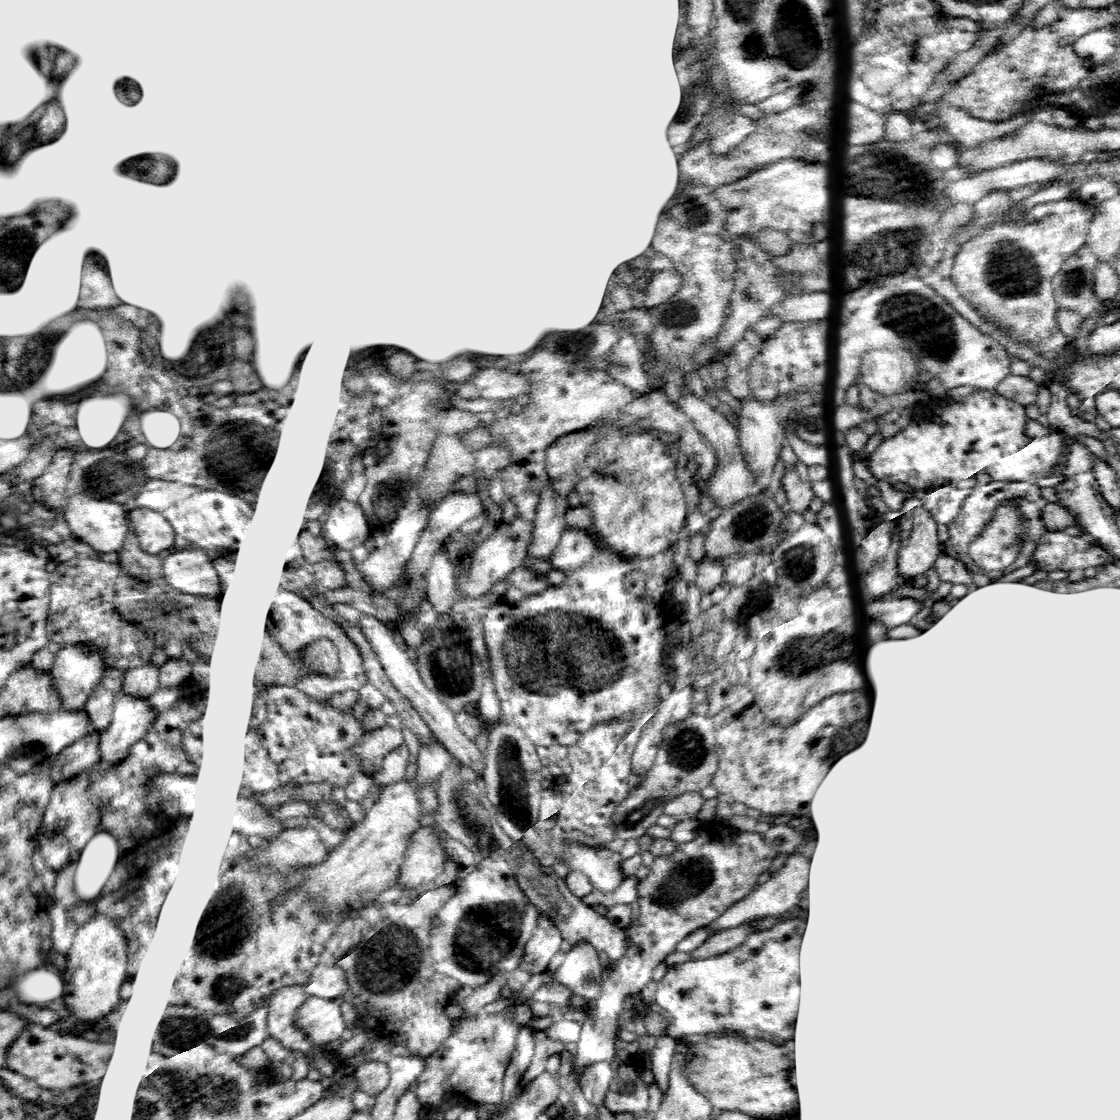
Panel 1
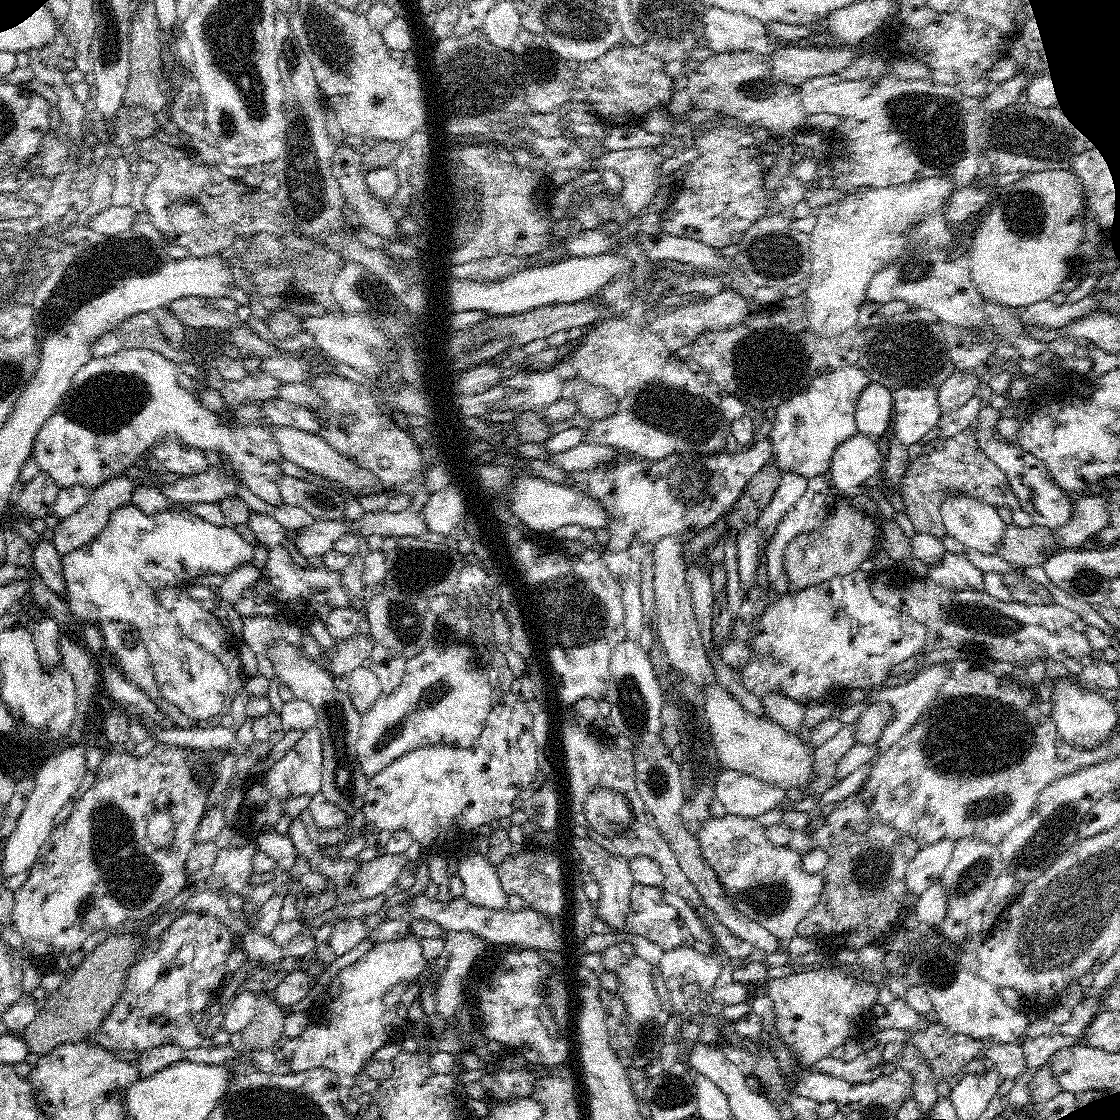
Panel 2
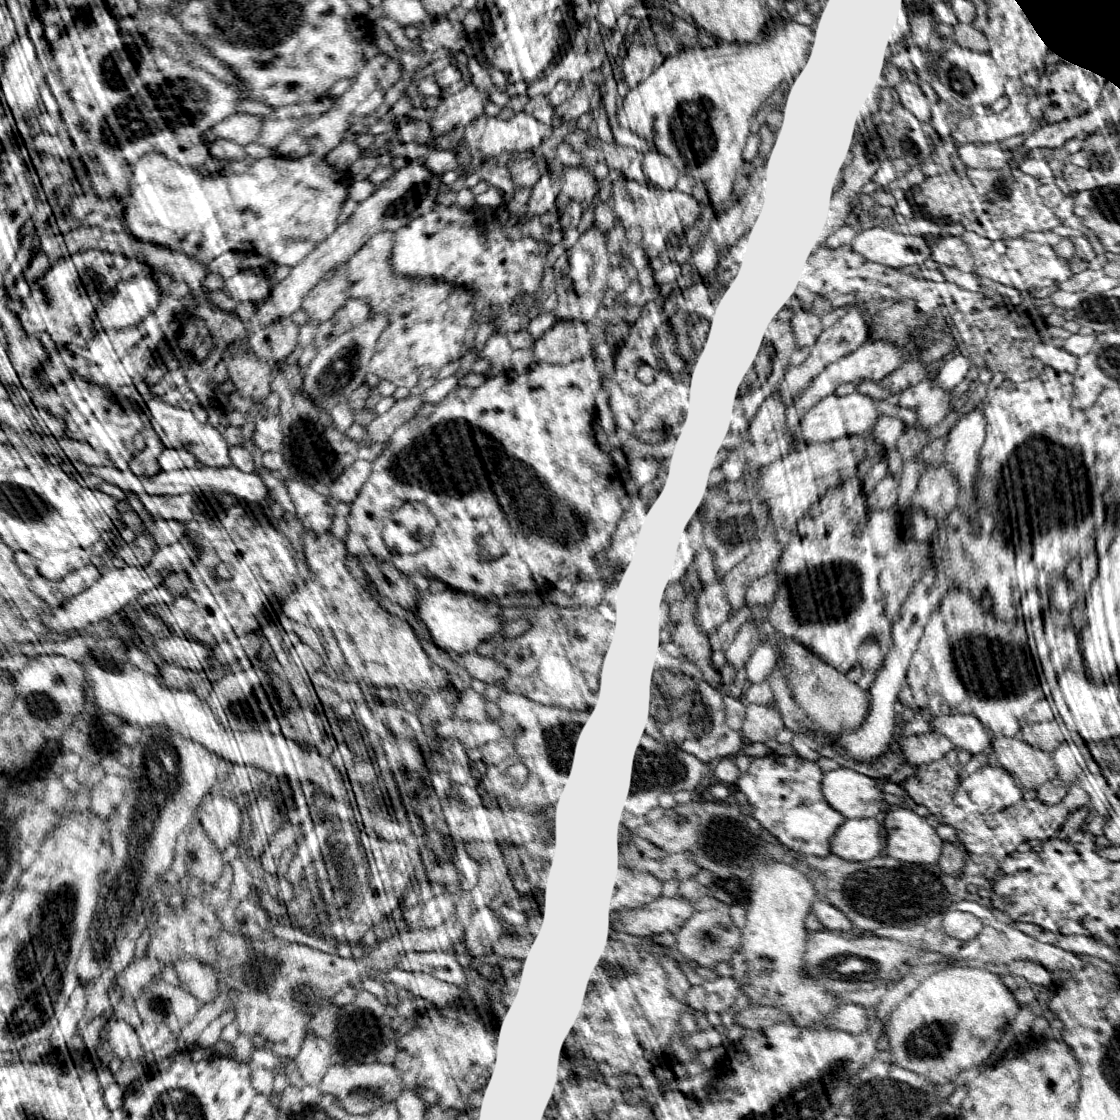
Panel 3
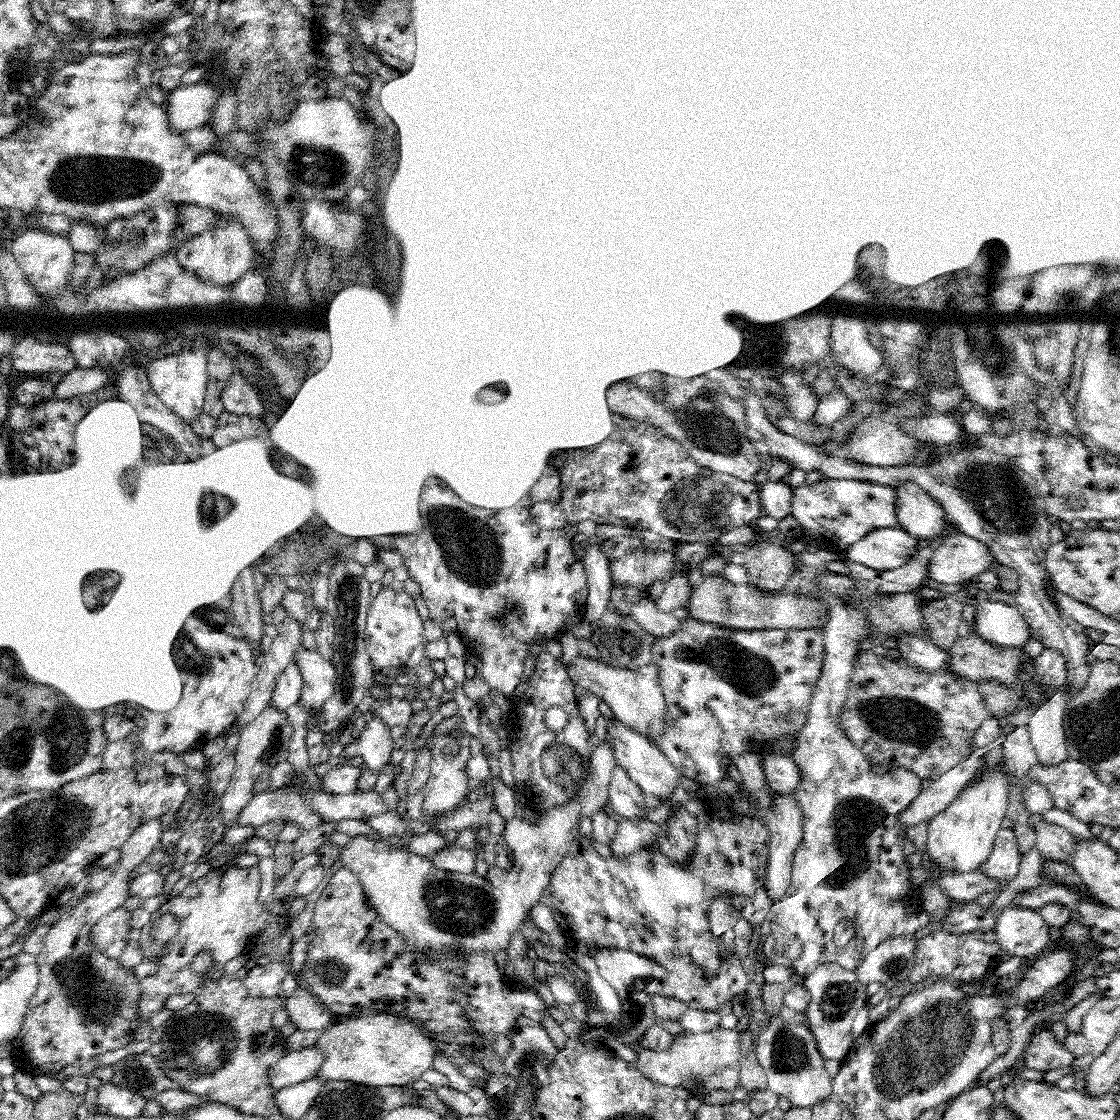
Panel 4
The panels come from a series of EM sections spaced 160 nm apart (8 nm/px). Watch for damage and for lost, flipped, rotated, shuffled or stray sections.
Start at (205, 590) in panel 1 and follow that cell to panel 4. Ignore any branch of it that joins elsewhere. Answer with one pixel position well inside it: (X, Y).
(884, 550)

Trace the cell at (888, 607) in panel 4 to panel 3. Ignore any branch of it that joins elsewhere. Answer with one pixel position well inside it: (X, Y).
(919, 749)

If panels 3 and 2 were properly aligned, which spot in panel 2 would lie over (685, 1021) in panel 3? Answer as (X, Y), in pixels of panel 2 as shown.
(779, 179)

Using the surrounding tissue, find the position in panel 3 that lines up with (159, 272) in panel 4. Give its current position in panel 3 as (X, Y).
(2, 540)

